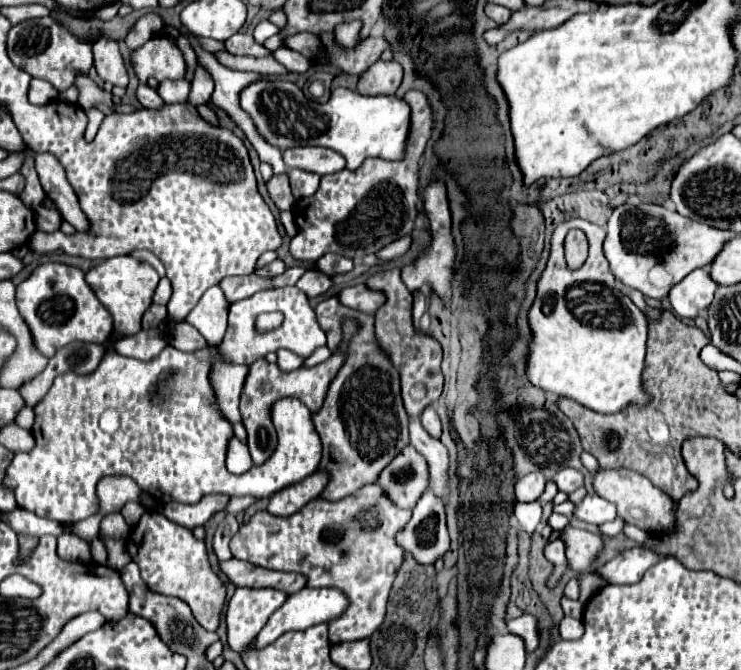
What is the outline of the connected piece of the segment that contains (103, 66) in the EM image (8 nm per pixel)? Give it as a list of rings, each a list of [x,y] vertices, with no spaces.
[[[99,39],[93,43],[95,53],[95,71],[103,81],[109,81],[119,87],[127,87],[129,75],[125,59],[119,51],[119,43],[115,39]]]

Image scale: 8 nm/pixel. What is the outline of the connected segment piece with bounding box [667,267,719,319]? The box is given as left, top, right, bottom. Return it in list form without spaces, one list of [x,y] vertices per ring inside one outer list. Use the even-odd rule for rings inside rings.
[[[707,267],[691,271],[687,277],[683,277],[677,285],[669,291],[671,307],[681,317],[697,317],[699,311],[707,309],[709,301],[713,301],[713,293],[719,285],[709,277]]]

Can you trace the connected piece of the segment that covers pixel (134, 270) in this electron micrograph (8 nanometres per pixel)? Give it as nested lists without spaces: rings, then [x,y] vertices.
[[[130,255],[115,256],[112,259],[105,259],[101,265],[93,267],[93,269],[89,269],[85,279],[93,287],[93,291],[101,299],[101,303],[111,311],[113,327],[117,331],[131,335],[141,329],[141,315],[151,305],[151,297],[157,287],[157,281],[159,281],[159,275],[155,273],[155,269],[149,263],[139,261]]]

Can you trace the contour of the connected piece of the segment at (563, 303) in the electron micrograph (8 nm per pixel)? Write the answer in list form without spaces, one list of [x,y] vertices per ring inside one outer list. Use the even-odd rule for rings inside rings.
[[[569,219],[555,227],[551,235],[549,259],[537,281],[537,295],[533,307],[527,313],[531,339],[529,339],[529,361],[525,375],[535,387],[541,387],[551,395],[569,397],[597,413],[617,413],[625,409],[625,405],[629,403],[639,405],[647,403],[647,395],[641,389],[641,373],[645,365],[645,347],[647,347],[647,321],[641,309],[637,309],[615,283],[615,277],[609,271],[609,263],[603,255],[603,239],[605,229],[585,219]],[[569,229],[581,229],[589,241],[589,257],[577,271],[567,269],[563,257],[563,239]]]

